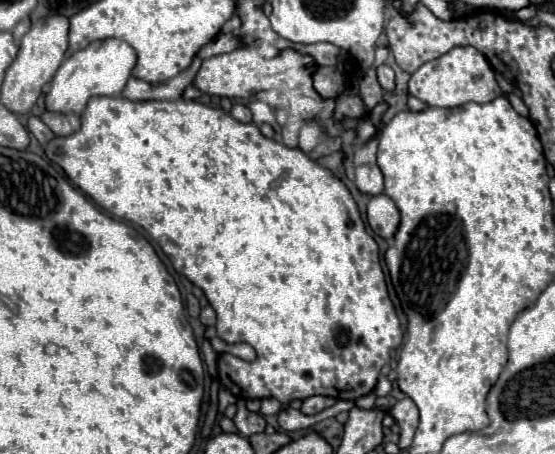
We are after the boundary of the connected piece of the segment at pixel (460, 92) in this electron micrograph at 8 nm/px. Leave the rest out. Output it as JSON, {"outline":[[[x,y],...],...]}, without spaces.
{"outline":[[[473,46],[453,48],[441,58],[425,62],[417,72],[411,74],[407,92],[423,100],[427,106],[439,106],[439,108],[457,108],[467,102],[491,102],[497,96],[504,95],[495,80],[489,62]]]}

